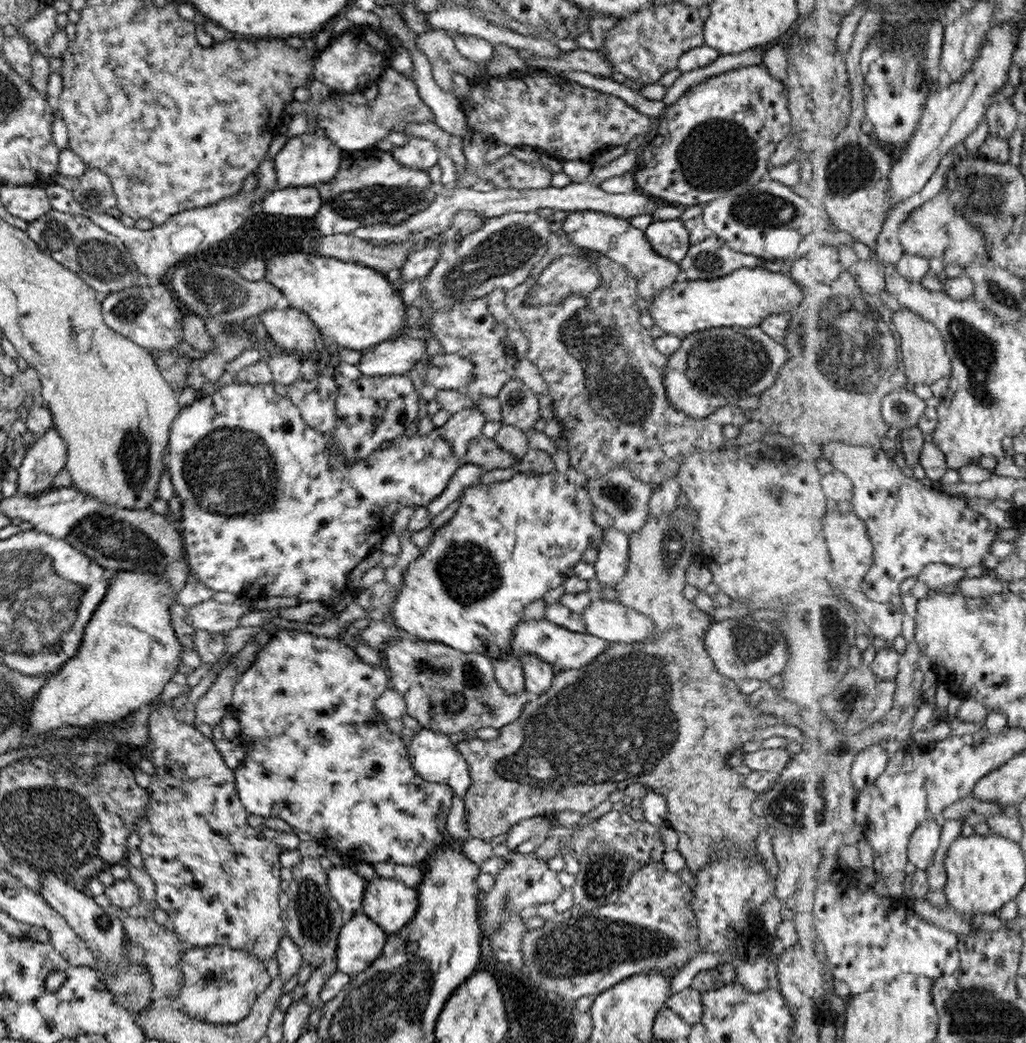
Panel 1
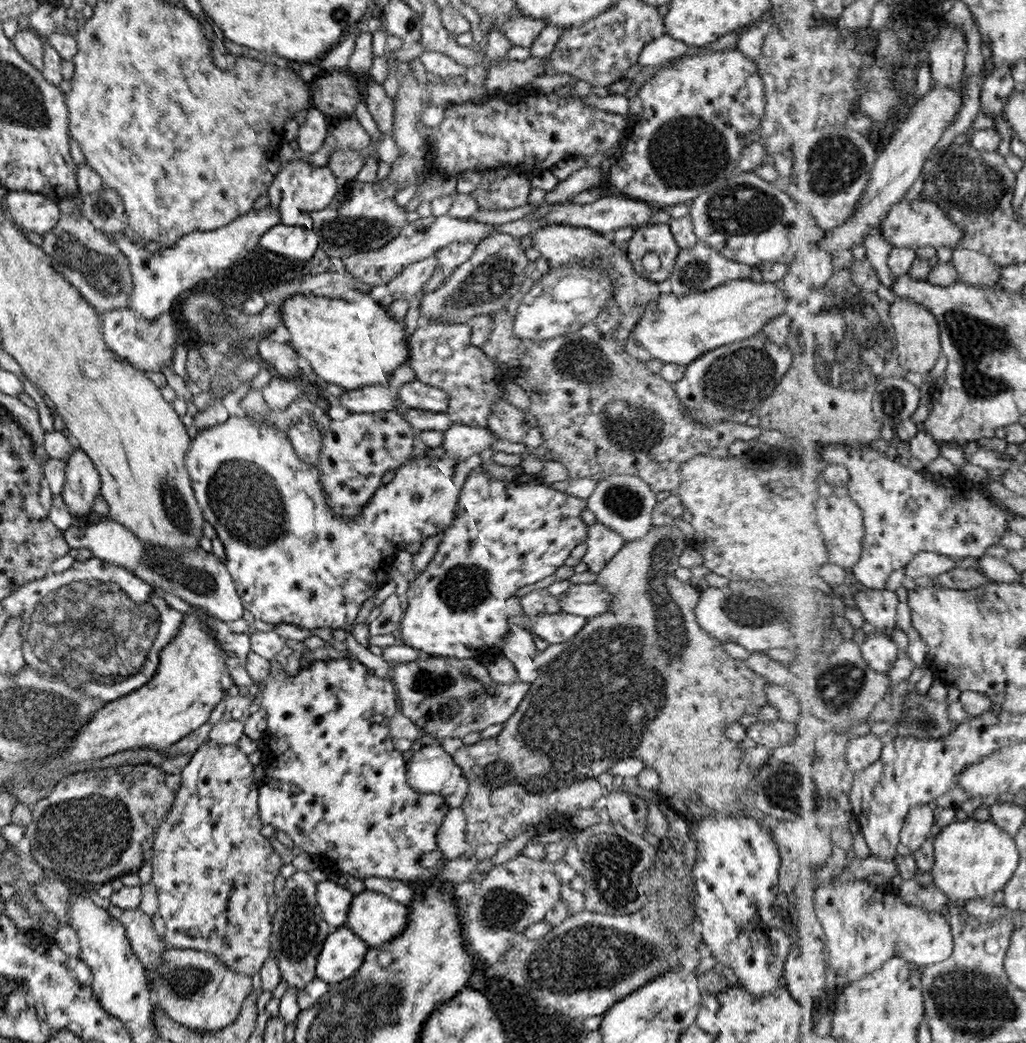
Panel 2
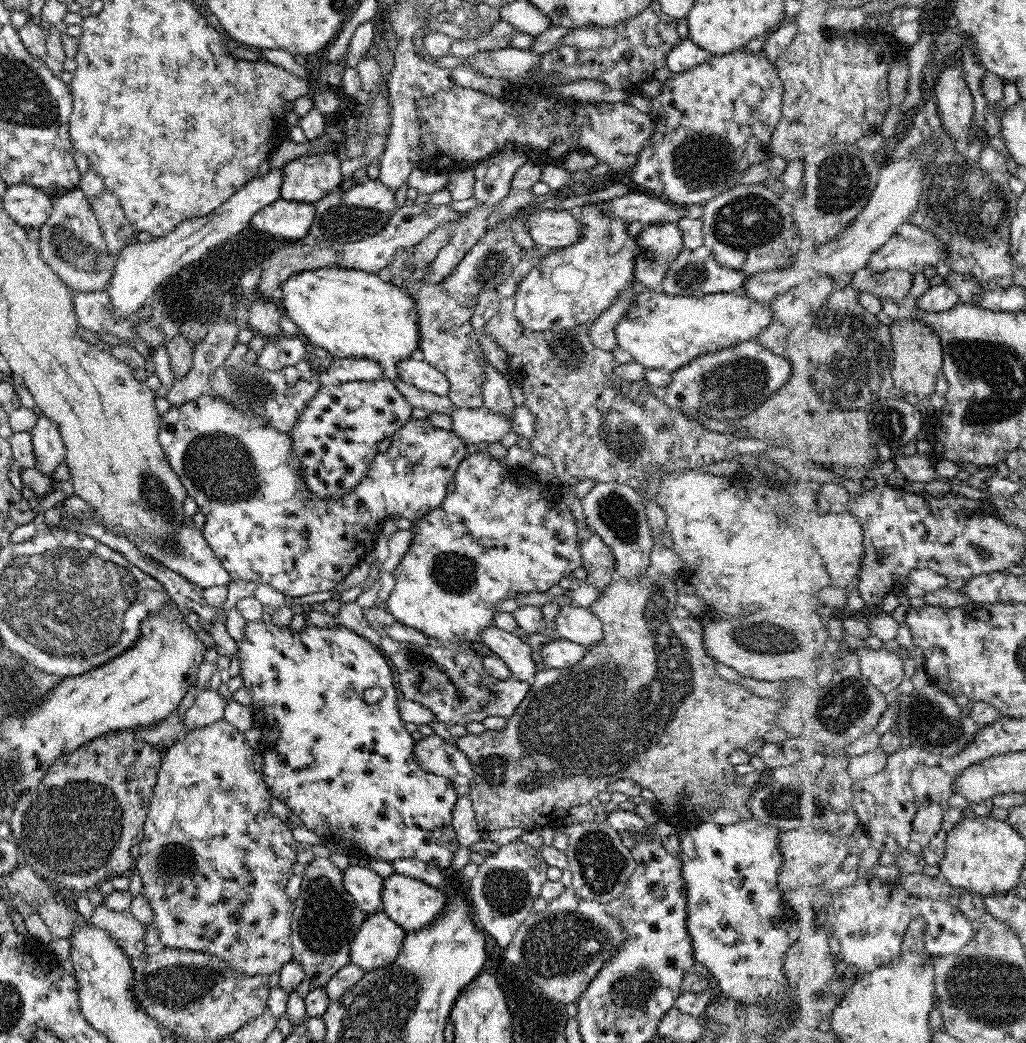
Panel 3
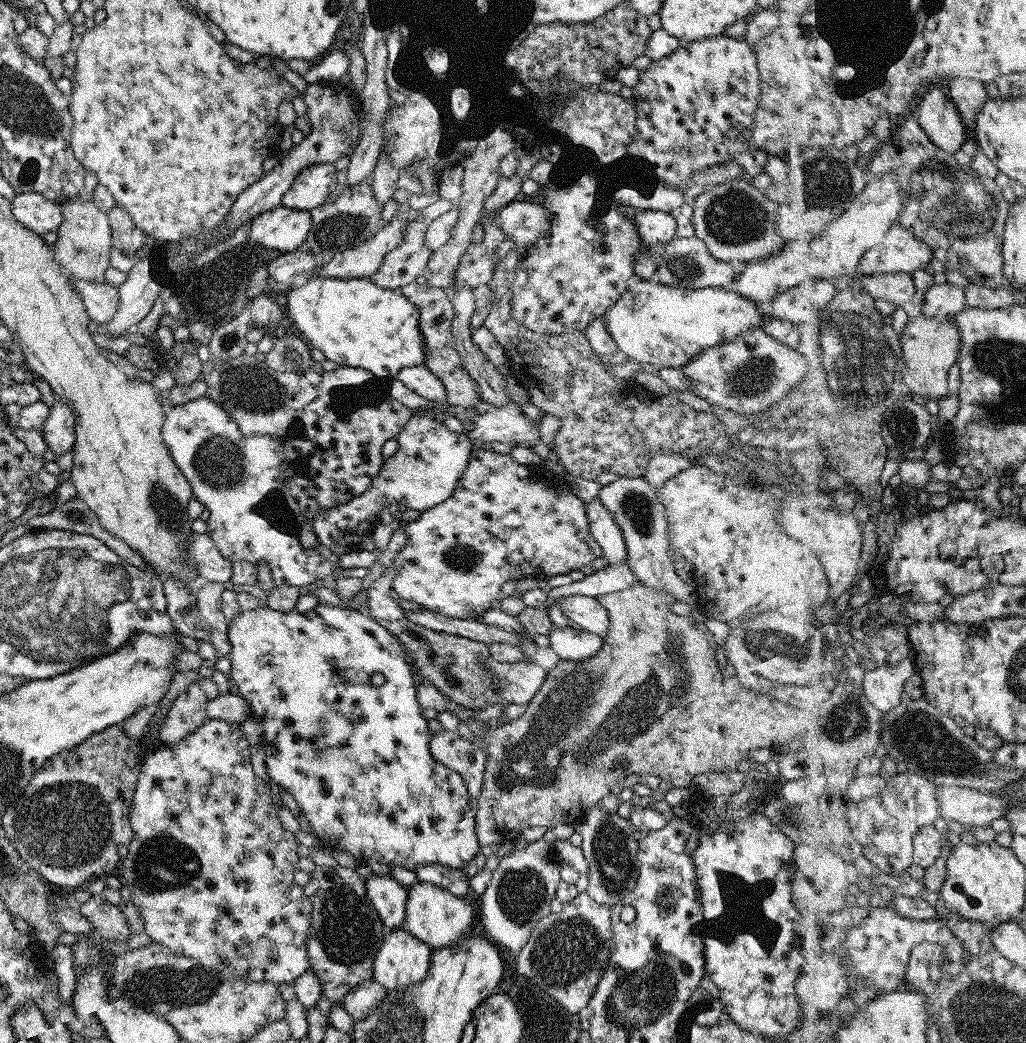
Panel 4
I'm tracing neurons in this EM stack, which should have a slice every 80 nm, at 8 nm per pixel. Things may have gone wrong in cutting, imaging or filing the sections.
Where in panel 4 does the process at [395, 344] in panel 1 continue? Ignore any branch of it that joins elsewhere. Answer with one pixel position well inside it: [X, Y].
[343, 378]

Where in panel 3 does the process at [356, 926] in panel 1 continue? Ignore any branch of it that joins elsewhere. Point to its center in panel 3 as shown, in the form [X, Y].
[377, 942]

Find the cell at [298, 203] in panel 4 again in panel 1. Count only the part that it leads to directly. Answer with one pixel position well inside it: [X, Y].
[307, 159]

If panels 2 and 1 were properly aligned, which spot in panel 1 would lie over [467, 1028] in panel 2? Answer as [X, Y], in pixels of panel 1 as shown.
[480, 1016]

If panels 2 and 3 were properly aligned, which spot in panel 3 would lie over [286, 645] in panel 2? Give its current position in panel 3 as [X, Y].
[266, 611]

